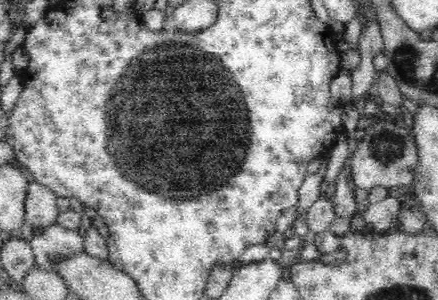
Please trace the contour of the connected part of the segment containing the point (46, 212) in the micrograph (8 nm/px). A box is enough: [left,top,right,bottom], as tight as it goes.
[25,181,57,231]

